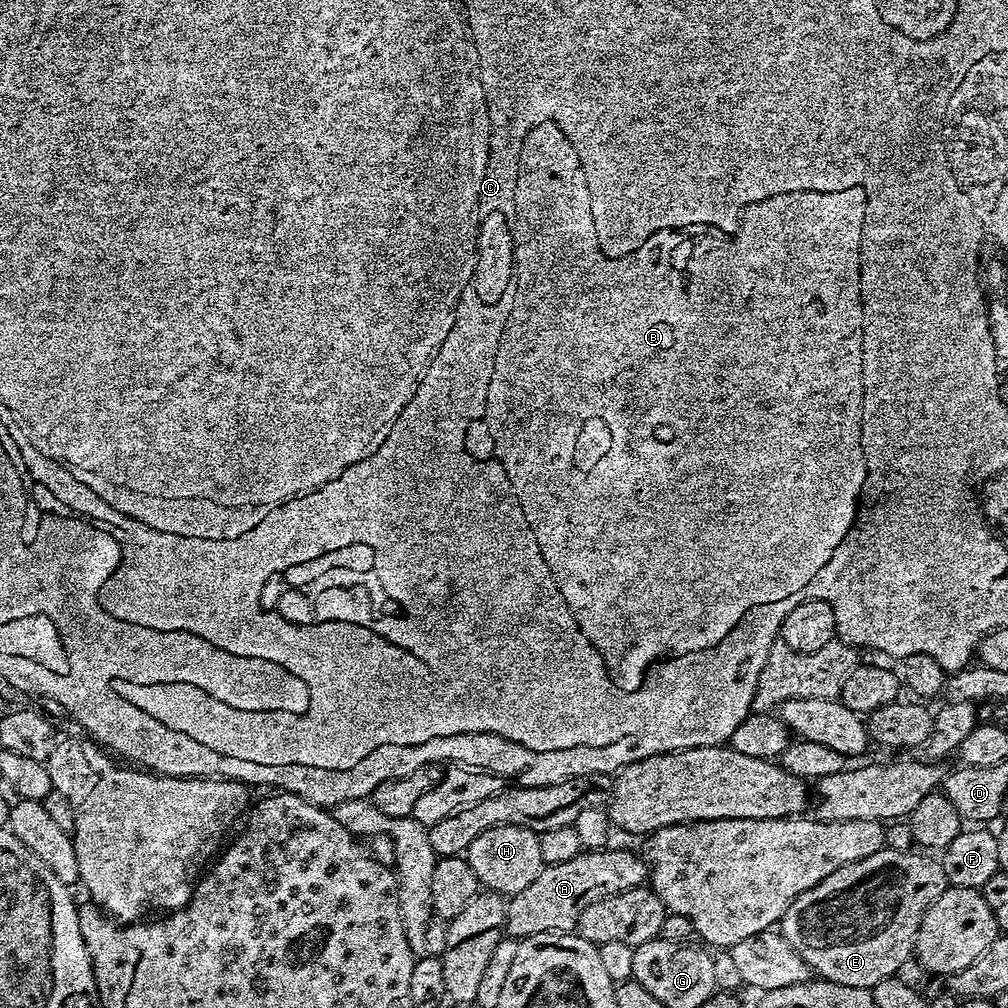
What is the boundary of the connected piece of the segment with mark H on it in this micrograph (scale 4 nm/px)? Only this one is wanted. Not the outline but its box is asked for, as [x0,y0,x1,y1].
[464,826,545,898]

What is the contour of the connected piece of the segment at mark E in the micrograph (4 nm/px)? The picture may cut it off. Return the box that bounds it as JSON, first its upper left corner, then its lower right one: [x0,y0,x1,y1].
[778,846,949,988]

